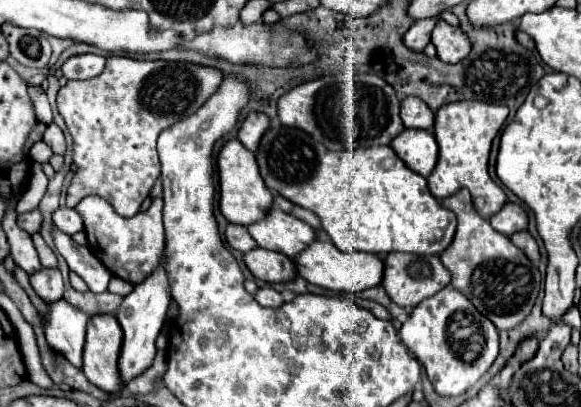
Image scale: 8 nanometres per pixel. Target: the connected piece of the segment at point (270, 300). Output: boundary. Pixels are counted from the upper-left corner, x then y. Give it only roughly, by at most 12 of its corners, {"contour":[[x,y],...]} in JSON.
{"contour":[[260,287],[254,299],[262,307],[278,307],[282,295],[272,287]]}

